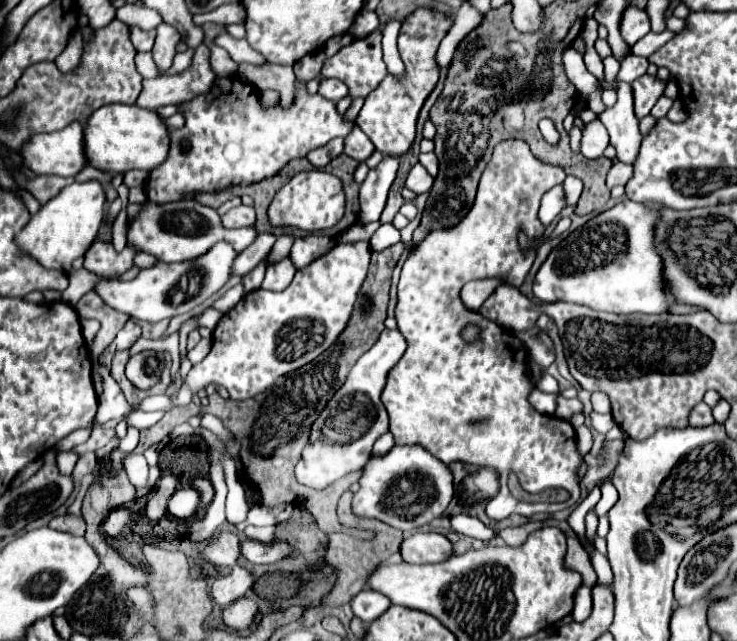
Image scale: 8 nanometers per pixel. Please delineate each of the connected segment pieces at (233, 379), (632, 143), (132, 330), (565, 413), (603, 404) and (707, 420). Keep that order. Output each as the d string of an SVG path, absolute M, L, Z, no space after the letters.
M368 241L344 243L336 245L308 267L298 269L294 281L284 291L258 289L246 293L244 299L218 321L210 353L202 363L192 365L169 408L192 403L194 395L212 383L224 385L230 399L252 399L266 391L278 377L314 361L346 327L368 263Z
M604 111L598 115L598 119L604 123L604 127L610 133L610 143L618 151L618 155L616 155L618 161L634 163L634 157L636 157L640 141L642 141L640 131L638 131L638 119L636 119L634 111L626 111L626 113Z
M130 319L124 327L122 327L122 331L118 333L118 337L114 339L114 351L126 351L136 339L140 337L140 327Z
M560 393L557 395L557 408L554 413L555 417L569 421L575 413L581 413L582 410L583 405L577 397L565 399Z
M602 391L592 393L592 407L594 407L596 413L610 413L610 401L608 401L608 395L602 393Z
M698 403L696 409L692 409L692 415L690 415L690 425L692 427L708 427L714 423L714 417L712 417L712 409L706 405L706 403Z

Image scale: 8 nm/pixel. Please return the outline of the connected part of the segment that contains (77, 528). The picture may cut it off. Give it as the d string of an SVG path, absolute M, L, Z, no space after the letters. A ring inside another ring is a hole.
M62 515L62 517L54 517L50 521L50 527L56 529L56 531L64 531L64 533L70 533L70 535L84 535L84 519L82 517L76 517L76 515Z

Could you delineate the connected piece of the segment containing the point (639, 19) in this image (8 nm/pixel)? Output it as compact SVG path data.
M628 5L622 13L620 19L620 33L624 37L624 41L628 45L634 45L638 39L642 39L646 33L650 31L650 21L646 17L646 11L636 7L636 5Z

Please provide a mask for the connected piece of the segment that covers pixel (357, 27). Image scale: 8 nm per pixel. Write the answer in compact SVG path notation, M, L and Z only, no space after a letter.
M362 9L360 13L358 13L358 17L354 19L354 23L352 23L352 27L348 29L348 33L354 37L354 39L358 39L358 37L366 37L366 35L370 35L374 29L378 29L380 27L380 21L378 21L378 15L374 13L374 11L366 11L366 9Z

